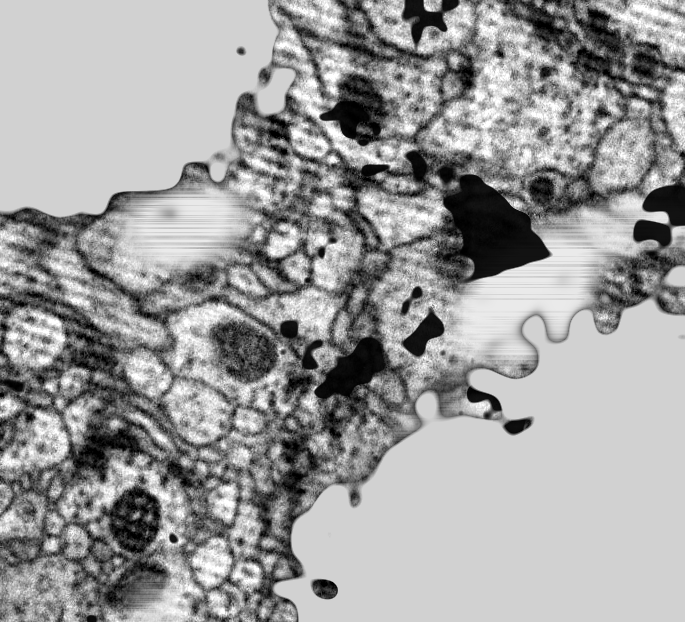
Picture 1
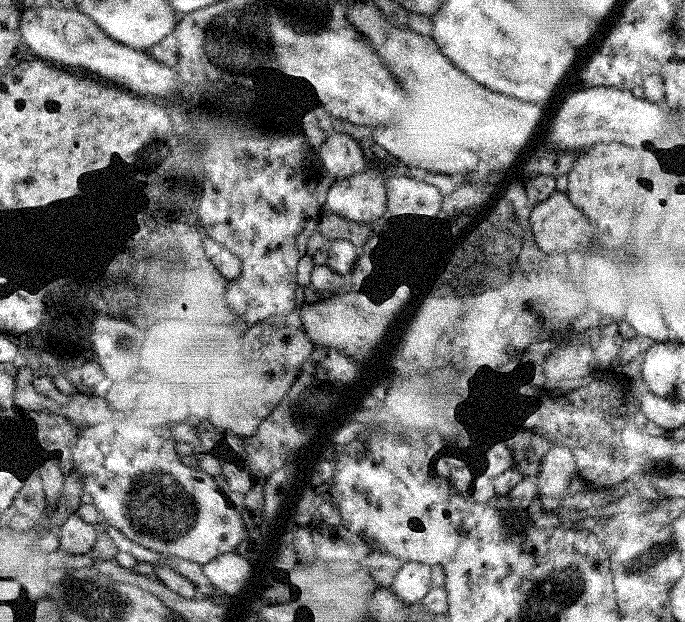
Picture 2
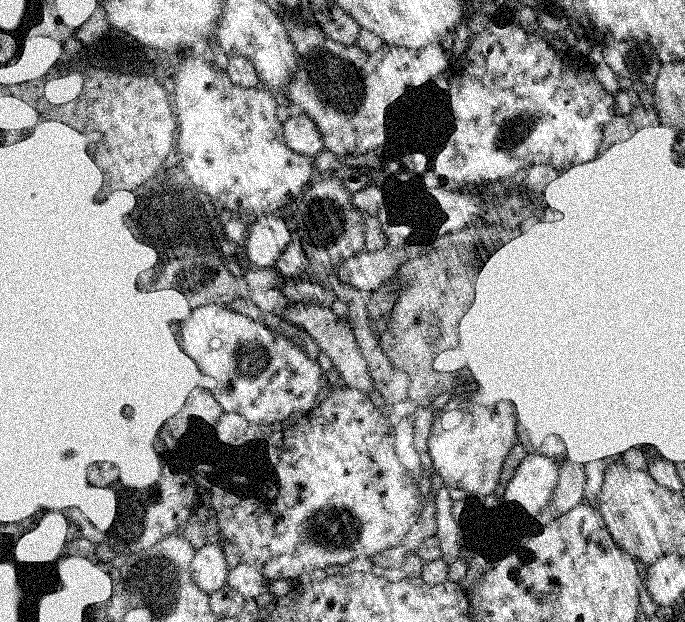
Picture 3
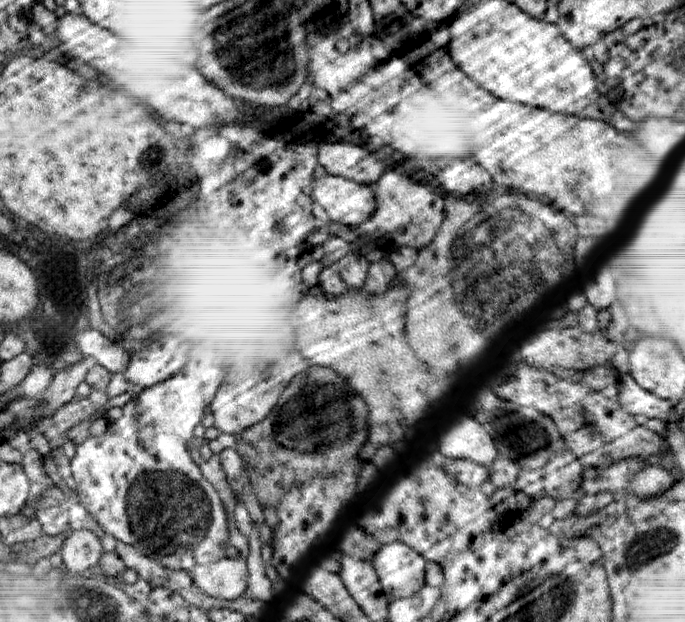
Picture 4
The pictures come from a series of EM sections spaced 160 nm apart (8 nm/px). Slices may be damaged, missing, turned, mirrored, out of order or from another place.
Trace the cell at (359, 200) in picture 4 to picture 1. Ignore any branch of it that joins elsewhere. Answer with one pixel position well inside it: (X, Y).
(398, 220)

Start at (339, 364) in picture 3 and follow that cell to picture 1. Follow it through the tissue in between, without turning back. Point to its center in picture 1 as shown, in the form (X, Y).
(308, 313)

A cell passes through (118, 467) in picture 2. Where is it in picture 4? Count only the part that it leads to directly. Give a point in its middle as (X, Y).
(140, 483)

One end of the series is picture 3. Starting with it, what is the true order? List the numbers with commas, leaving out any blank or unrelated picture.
3, 1, 2, 4

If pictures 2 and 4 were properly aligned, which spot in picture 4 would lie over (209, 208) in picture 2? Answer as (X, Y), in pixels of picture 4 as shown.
(209, 211)

